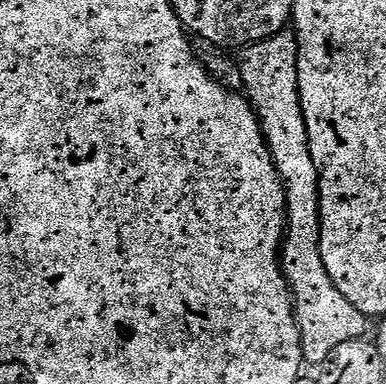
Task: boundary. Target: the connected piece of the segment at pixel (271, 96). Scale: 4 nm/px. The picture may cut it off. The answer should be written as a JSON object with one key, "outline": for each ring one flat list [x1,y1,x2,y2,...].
{"outline":[[283,30,277,32,274,36,270,36,267,40,246,45,237,55,238,72,242,75,243,86,241,85,241,87,244,89,251,106,254,107,254,112,258,116,258,121,262,127,262,136,266,140,268,150,272,154,272,162,280,174,282,185,286,187,286,235,282,237,282,272,286,276,287,284,290,285,290,295,294,298,294,317,298,319,298,329,302,335,302,355,307,365,315,364,315,366,321,366,325,364,326,359,332,354,332,350,336,350,336,346,340,346,344,342,363,339,367,335,366,324,368,324,368,317,360,310,356,310,356,306,352,306,352,302,348,302,348,298,344,298,344,294,340,294,340,290,336,290,336,282,332,282,332,278,328,278,328,270,324,266,324,258,320,258,320,186,318,185,316,162,312,158,312,150,308,142,308,126,306,125,304,110,300,102,300,86,298,85,298,38,294,35,293,31]]}

